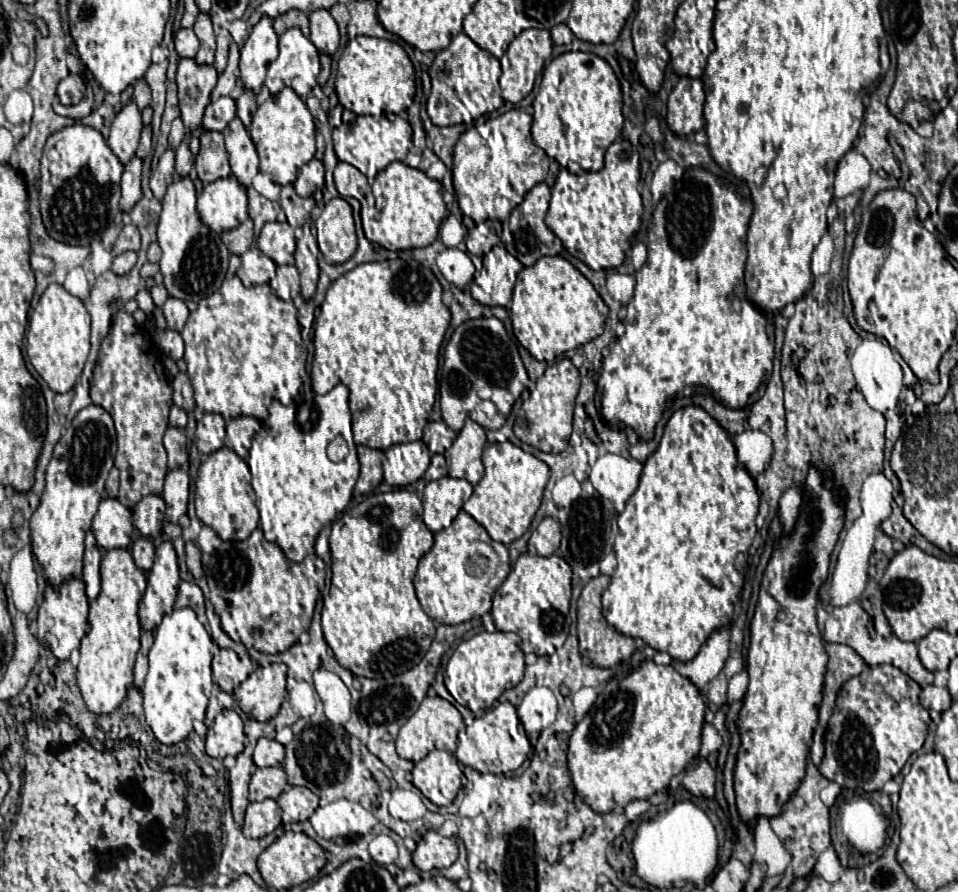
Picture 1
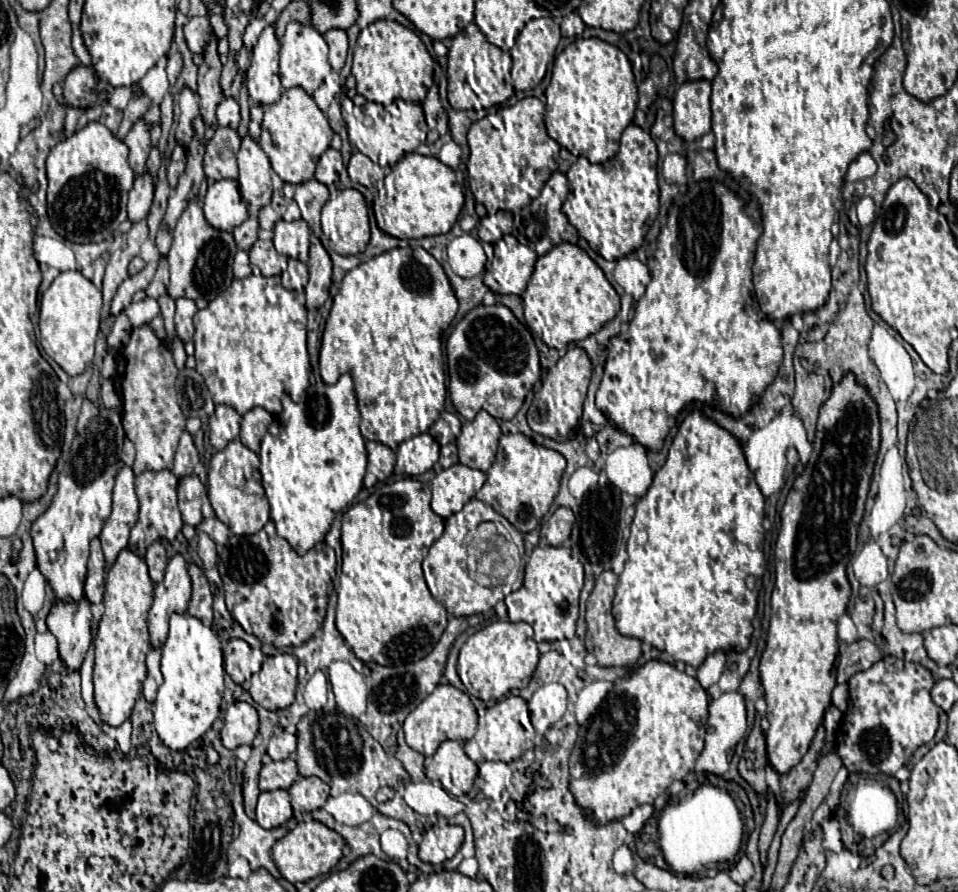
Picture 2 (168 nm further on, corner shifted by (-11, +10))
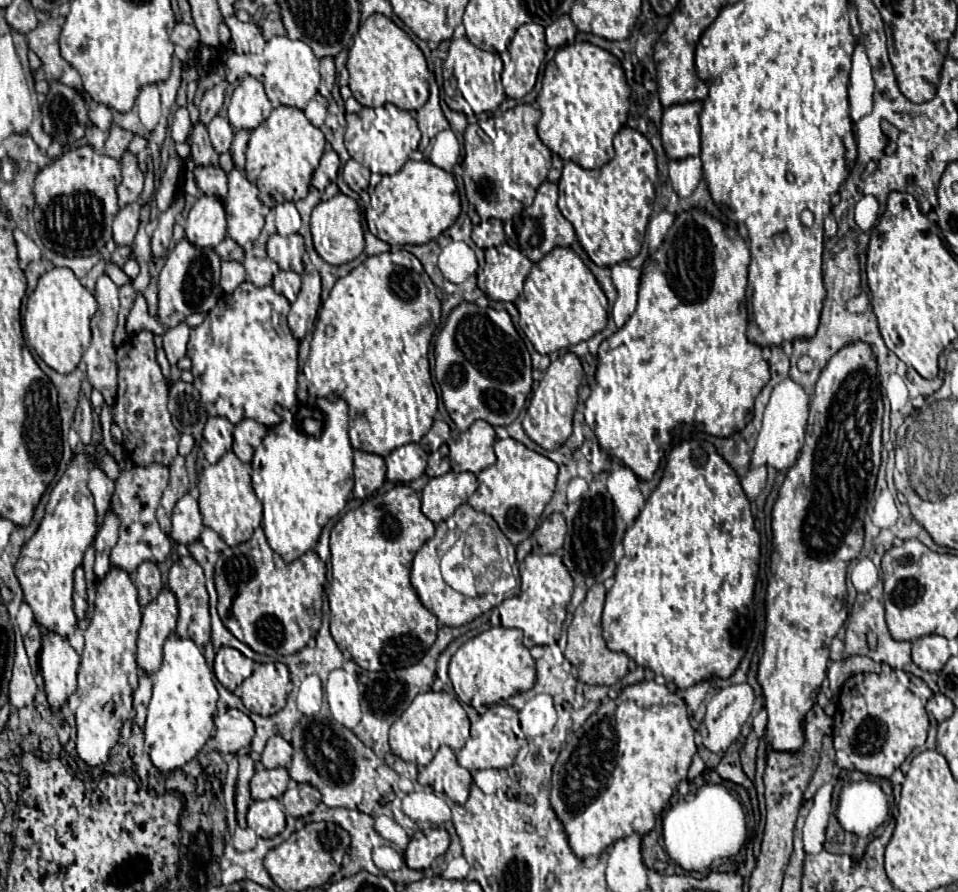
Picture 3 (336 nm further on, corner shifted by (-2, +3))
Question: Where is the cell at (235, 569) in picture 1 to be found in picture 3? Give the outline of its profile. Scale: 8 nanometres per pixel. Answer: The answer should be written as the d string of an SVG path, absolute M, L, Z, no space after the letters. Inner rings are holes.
M263 529L235 547L219 553L215 563L215 589L223 625L253 651L269 657L285 657L301 651L321 627L326 566L314 551L293 563L285 563L267 543Z

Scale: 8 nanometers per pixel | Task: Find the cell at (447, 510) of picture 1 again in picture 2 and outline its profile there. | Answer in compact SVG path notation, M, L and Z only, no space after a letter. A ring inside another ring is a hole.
M454 464L446 470L440 470L430 488L432 488L432 510L448 518L462 510L462 506L482 488L486 474L462 464Z

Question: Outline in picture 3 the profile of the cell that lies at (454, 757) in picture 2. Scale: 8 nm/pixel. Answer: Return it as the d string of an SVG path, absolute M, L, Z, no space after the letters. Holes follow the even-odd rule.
M441 747L433 761L419 771L419 781L433 787L439 797L445 795L451 801L463 805L469 797L471 773L457 763L455 753L449 747Z

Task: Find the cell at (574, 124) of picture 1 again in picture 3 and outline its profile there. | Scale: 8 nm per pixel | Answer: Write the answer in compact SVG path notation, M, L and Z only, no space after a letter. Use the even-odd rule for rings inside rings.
M591 43L561 47L545 67L543 89L537 95L543 113L537 133L563 161L573 161L583 169L599 169L615 155L611 141L627 121L629 95L621 63L609 51Z

